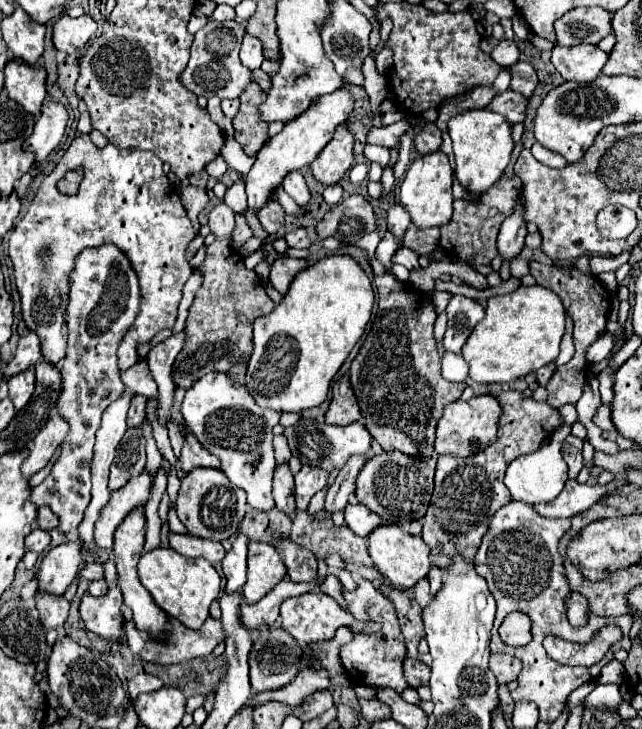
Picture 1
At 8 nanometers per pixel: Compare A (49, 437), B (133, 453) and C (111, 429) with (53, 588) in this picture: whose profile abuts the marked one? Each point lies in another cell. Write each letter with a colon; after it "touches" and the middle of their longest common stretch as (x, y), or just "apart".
A: apart
B: apart
C: touches (79, 541)

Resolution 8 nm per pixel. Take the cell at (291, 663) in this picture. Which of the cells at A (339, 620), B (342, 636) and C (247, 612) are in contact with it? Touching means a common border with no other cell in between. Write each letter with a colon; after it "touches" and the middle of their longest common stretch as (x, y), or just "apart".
A: touches (290, 634)
B: touches (300, 656)
C: touches (265, 626)

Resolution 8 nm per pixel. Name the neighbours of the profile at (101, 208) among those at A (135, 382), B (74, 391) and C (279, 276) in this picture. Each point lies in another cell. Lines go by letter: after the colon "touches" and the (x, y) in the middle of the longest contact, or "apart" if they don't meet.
A: touches (130, 366)
B: touches (67, 291)
C: apart

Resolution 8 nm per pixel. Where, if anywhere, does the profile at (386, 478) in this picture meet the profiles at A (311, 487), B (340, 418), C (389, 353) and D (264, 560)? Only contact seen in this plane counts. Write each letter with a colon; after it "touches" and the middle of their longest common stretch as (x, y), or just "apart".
A: apart
B: apart
C: touches (408, 455)
D: apart

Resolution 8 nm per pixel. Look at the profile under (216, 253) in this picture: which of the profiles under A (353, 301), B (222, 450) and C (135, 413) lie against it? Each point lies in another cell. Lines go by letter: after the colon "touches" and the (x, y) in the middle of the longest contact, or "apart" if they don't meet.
A: touches (252, 331)
B: touches (203, 375)
C: apart

